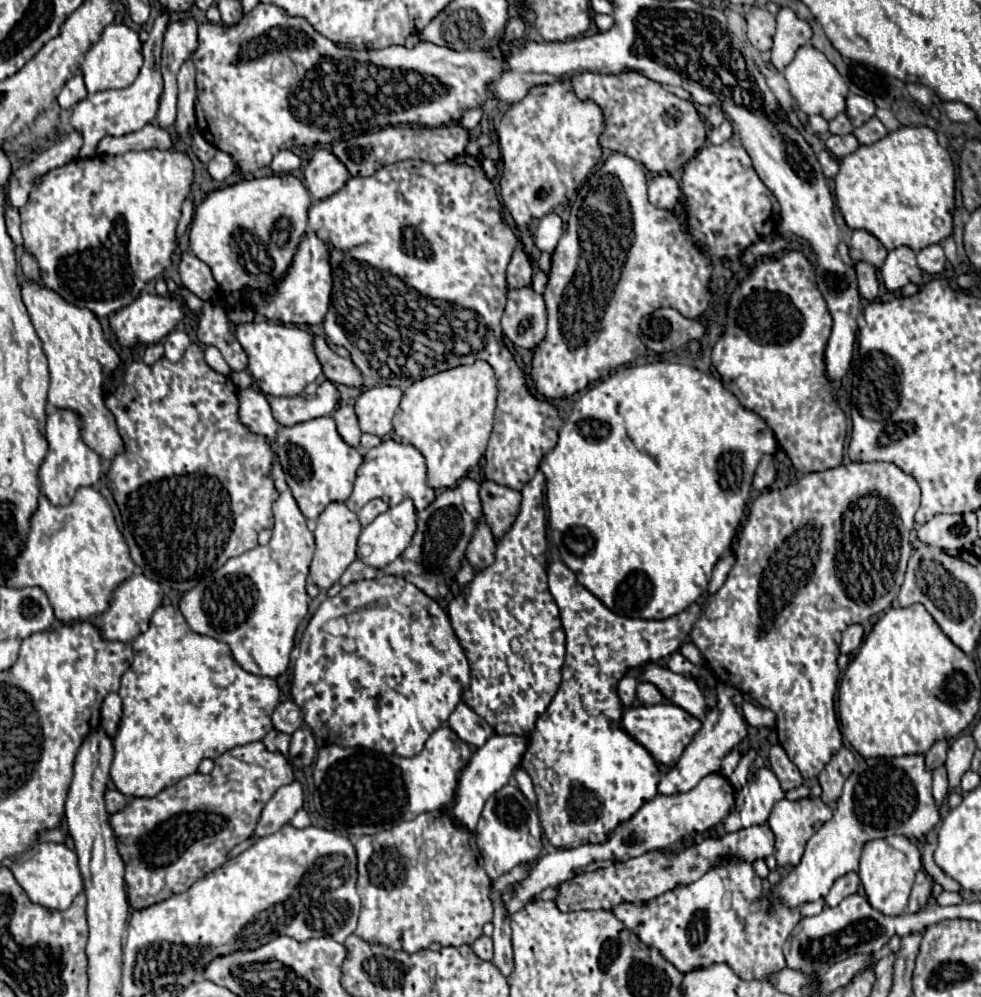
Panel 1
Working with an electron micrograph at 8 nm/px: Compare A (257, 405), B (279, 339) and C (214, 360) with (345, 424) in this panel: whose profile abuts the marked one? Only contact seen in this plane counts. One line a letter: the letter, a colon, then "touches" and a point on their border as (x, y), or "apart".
A: apart
B: apart
C: apart

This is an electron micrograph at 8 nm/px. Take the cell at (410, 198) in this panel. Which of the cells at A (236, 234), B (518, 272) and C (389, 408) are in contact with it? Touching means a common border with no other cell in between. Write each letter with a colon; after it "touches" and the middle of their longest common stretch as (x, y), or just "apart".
A: touches (307, 215)
B: touches (508, 264)
C: touches (389, 385)

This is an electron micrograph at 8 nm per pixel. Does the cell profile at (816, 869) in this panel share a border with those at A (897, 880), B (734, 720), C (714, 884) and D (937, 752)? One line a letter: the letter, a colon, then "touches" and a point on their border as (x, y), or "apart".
A: touches (880, 837)
B: apart
C: touches (776, 904)
D: touches (925, 765)

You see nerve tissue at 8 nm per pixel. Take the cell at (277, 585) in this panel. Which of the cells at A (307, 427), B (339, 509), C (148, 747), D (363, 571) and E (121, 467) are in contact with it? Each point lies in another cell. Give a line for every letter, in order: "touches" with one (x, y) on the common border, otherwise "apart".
A: touches (290, 491)
B: touches (313, 551)
C: touches (224, 643)
D: apart
E: touches (218, 568)

